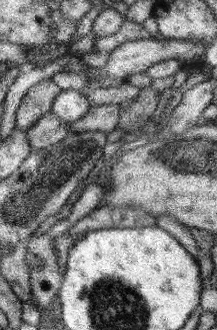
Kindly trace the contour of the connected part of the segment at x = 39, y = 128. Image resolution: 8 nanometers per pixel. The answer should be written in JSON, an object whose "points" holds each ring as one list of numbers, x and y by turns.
{"points":[[51,111,41,115,37,123,27,129,26,138,31,150,39,151,39,149,45,149,47,145,53,145,65,139,69,133,72,133,69,124]]}

